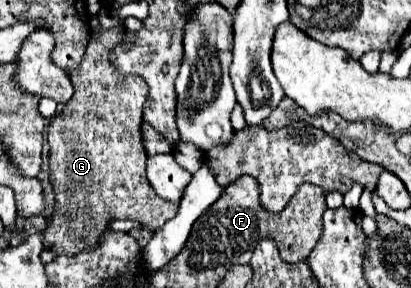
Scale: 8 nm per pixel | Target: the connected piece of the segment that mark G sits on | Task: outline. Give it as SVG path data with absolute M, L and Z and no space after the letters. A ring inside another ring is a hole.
M130 16L124 26L100 32L90 40L80 74L70 78L74 96L48 126L50 180L56 192L56 210L52 224L44 230L44 264L60 254L72 256L92 248L114 218L132 218L156 232L176 216L178 206L160 198L146 178L146 150L140 126L148 84L136 74L122 74L110 60L112 48L124 38L124 28L142 30L142 20Z

